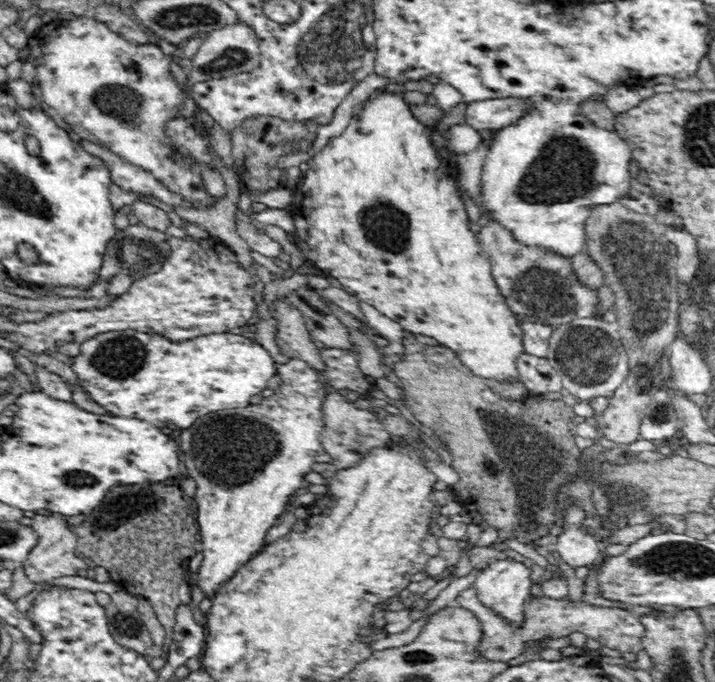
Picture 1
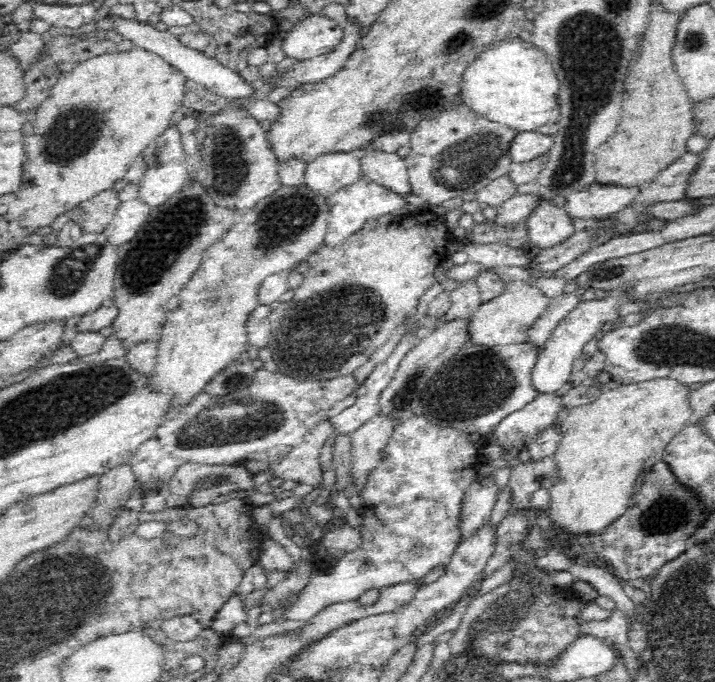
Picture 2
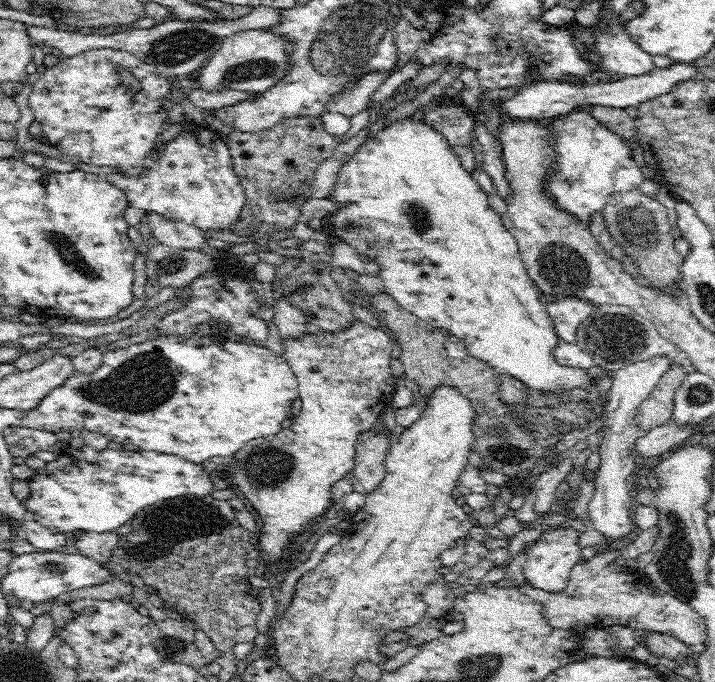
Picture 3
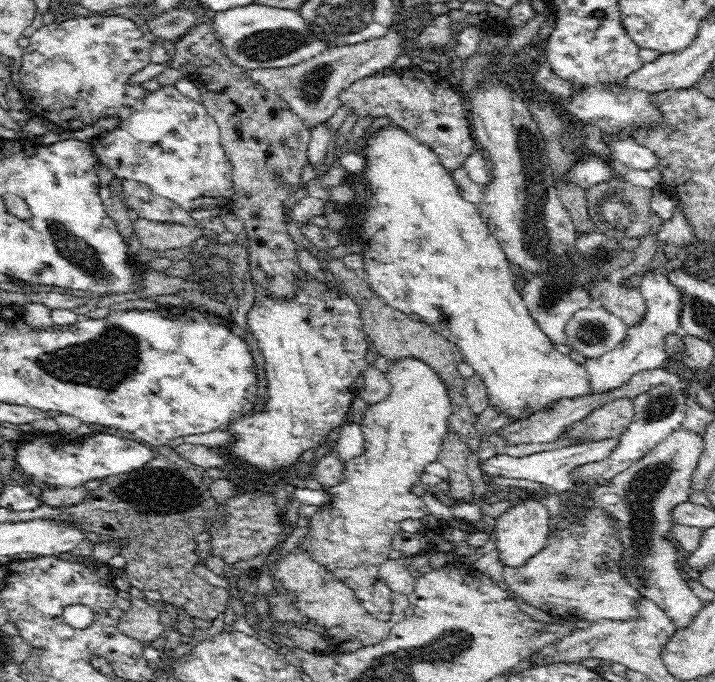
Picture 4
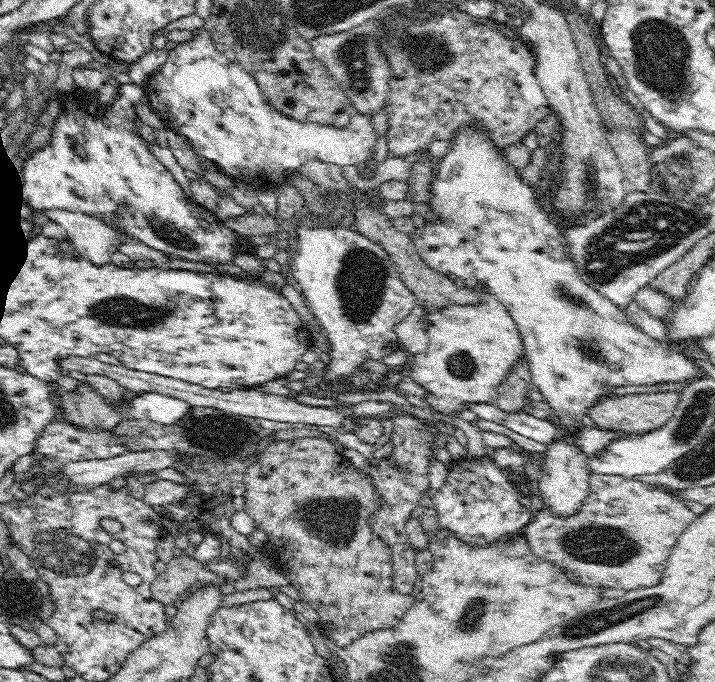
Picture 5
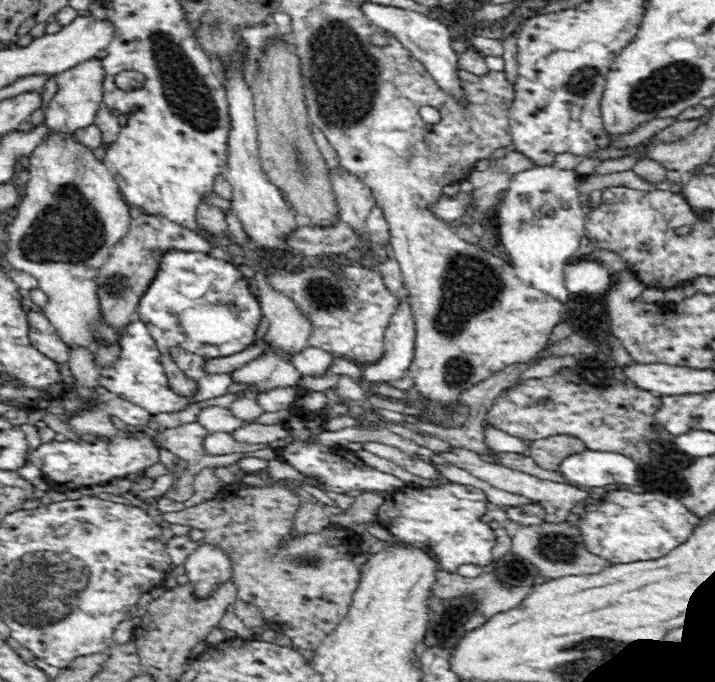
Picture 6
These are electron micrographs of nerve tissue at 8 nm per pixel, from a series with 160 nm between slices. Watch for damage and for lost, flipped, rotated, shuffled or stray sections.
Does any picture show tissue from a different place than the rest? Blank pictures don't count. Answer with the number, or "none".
2

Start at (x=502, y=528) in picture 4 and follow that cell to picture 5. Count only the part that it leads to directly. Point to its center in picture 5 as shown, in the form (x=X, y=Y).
(x=565, y=482)

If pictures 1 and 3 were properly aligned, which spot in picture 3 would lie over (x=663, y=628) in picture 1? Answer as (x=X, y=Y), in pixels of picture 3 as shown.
(x=710, y=618)

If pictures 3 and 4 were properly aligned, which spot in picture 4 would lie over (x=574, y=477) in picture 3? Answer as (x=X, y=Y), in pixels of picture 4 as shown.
(x=539, y=473)

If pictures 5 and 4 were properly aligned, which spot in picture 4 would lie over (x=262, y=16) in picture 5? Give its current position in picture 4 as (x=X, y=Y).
(x=223, y=49)

